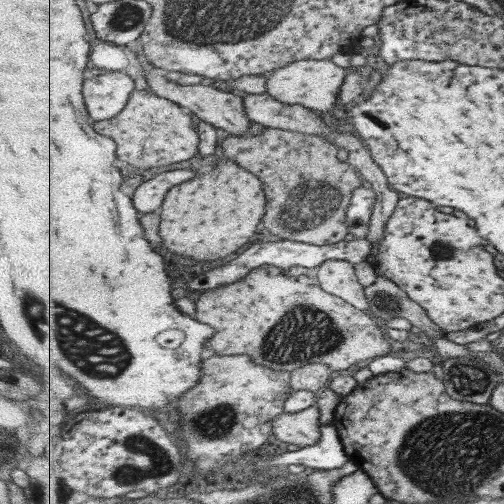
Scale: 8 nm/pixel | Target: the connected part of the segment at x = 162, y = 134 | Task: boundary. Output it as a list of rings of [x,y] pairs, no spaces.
[[[136,90],[128,100],[123,116],[115,116],[115,120],[95,122],[95,129],[105,136],[111,136],[119,144],[119,158],[131,164],[130,168],[138,170],[169,166],[177,162],[185,162],[200,152],[200,136],[191,114],[177,106],[176,101],[164,99],[152,90]]]

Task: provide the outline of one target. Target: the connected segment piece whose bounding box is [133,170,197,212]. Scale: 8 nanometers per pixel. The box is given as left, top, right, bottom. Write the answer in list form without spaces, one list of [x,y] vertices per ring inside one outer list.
[[[171,170],[156,175],[151,182],[142,183],[137,187],[133,199],[135,208],[139,208],[139,212],[155,212],[157,208],[161,208],[161,204],[167,198],[167,192],[187,180],[193,180],[193,176],[197,176],[197,172],[193,170]]]

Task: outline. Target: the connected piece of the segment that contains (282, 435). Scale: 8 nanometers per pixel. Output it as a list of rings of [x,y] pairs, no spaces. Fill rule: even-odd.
[[[317,405],[301,412],[285,412],[274,420],[274,434],[278,440],[295,444],[300,448],[313,446],[322,437],[319,418],[321,412]]]

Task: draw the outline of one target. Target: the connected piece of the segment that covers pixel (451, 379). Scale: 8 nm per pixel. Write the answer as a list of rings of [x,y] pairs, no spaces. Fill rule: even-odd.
[[[459,357],[441,360],[443,382],[446,390],[455,400],[471,401],[475,404],[489,404],[493,391],[503,382],[498,373],[485,359],[479,357]]]

